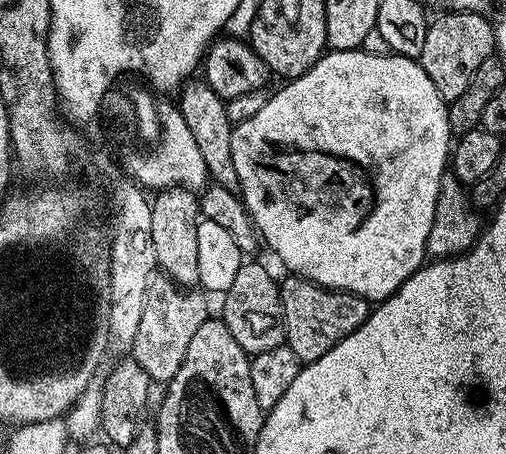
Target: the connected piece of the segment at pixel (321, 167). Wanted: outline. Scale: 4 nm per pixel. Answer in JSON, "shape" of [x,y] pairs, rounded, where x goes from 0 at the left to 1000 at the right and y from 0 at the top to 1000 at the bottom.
{"shape":[[[713,108],[702,112],[658,112],[634,121],[632,132],[621,141],[601,165],[591,165],[587,174],[567,176],[559,185],[555,200],[545,200],[524,216],[518,240],[502,258],[492,264],[468,269],[458,284],[455,302],[455,346],[462,346],[462,381],[470,381],[474,392],[472,427],[478,432],[482,452],[490,460],[490,471],[498,476],[498,487],[506,496],[506,504],[516,529],[530,533],[530,544],[569,586],[567,595],[581,606],[593,606],[601,615],[611,615],[615,623],[626,623],[632,632],[646,632],[652,641],[690,641],[702,650],[713,650],[717,659],[735,663],[757,663],[777,650],[779,643],[798,626],[804,615],[828,588],[838,586],[842,577],[842,555],[846,551],[846,524],[850,522],[850,504],[858,496],[858,469],[862,467],[862,445],[870,432],[870,405],[881,392],[881,370],[889,359],[889,335],[897,322],[897,300],[889,275],[885,273],[885,238],[874,211],[866,205],[866,196],[858,196],[858,178],[850,178],[850,170],[842,170],[842,152],[834,152],[828,134],[806,130],[800,121],[785,121],[769,117],[759,121],[741,121]]]}

